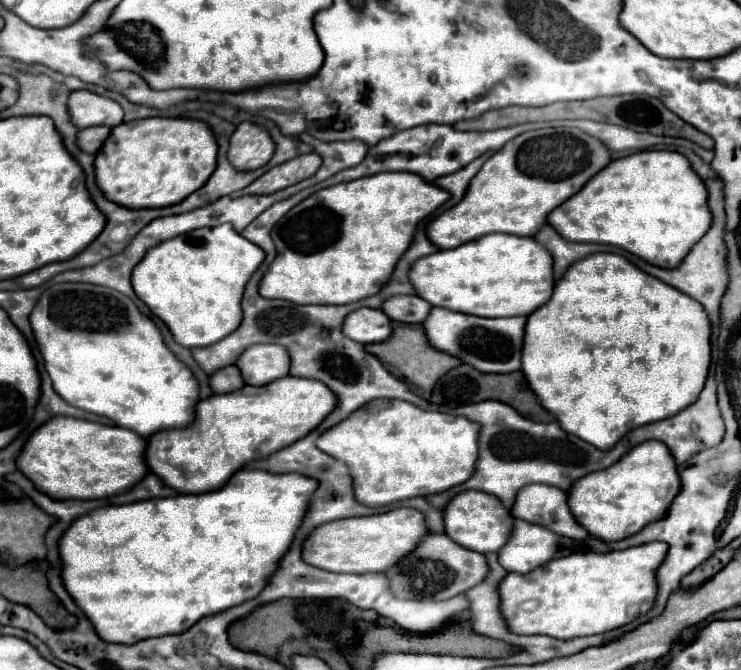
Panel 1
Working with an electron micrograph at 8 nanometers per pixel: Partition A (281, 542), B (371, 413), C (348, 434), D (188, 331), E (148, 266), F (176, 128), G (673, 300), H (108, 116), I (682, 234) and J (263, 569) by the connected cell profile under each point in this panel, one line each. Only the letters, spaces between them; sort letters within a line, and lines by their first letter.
A J
B C
D E
F
G
H
I

